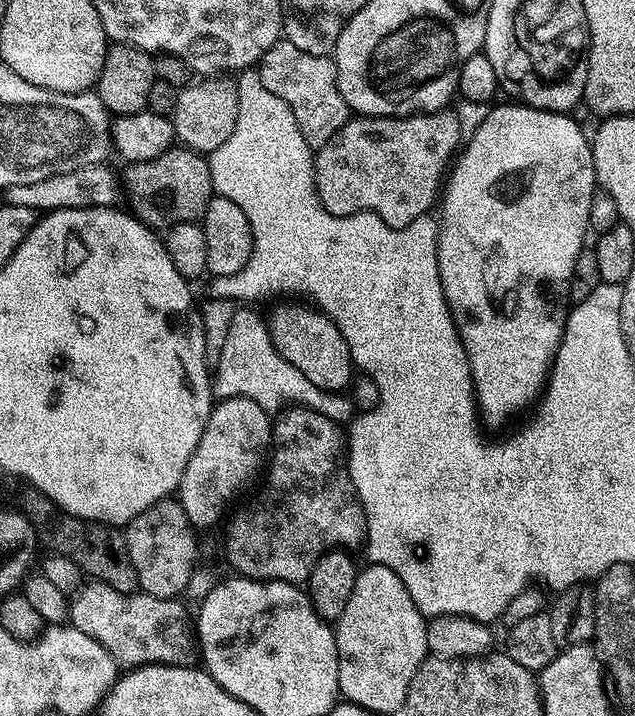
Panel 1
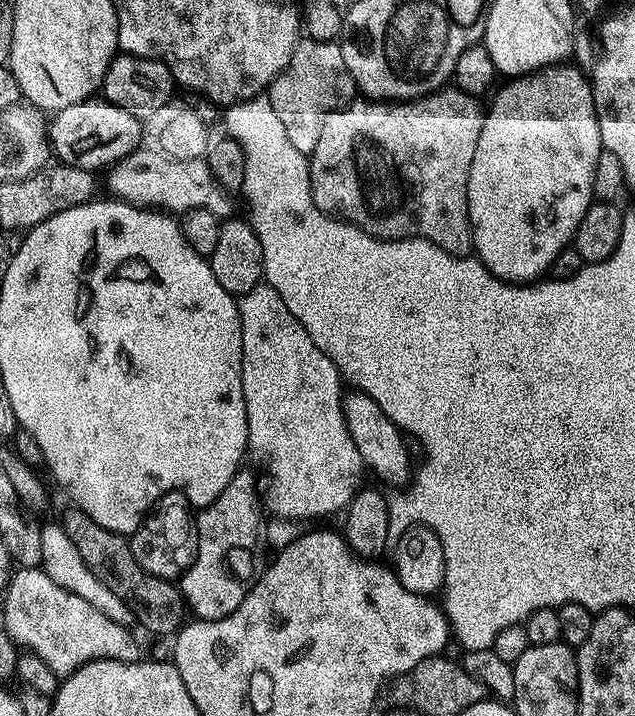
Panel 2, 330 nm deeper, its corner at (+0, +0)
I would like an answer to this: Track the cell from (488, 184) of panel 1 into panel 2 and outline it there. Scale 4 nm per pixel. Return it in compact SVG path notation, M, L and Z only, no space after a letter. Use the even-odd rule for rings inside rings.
M561 62L551 68L539 68L536 72L530 72L526 76L518 76L507 81L508 84L500 93L497 91L495 95L491 97L492 105L487 105L486 111L484 112L484 121L482 122L482 134L478 134L478 146L474 149L474 162L470 162L470 182L468 183L468 213L470 214L470 222L472 223L472 247L475 255L478 259L490 269L499 280L506 280L509 284L522 284L525 282L535 281L537 278L543 277L545 273L552 267L552 263L559 256L559 252L564 248L569 247L573 243L578 226L582 222L582 218L586 214L586 210L594 202L592 194L592 183L594 182L594 166L598 162L600 153L602 151L602 145L600 142L600 131L598 130L598 118L596 117L596 107L594 106L594 94L592 93L592 81L579 67L571 66L567 68L567 63Z

